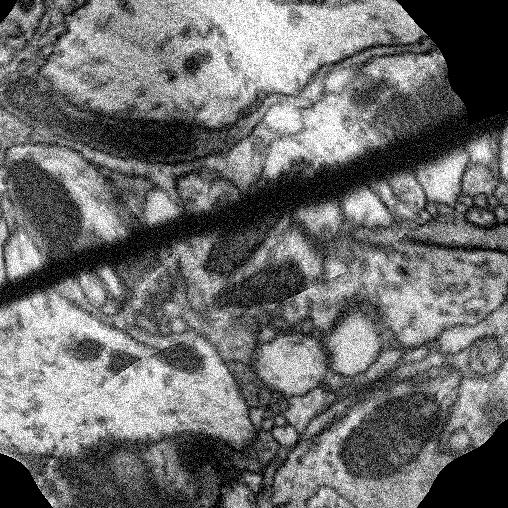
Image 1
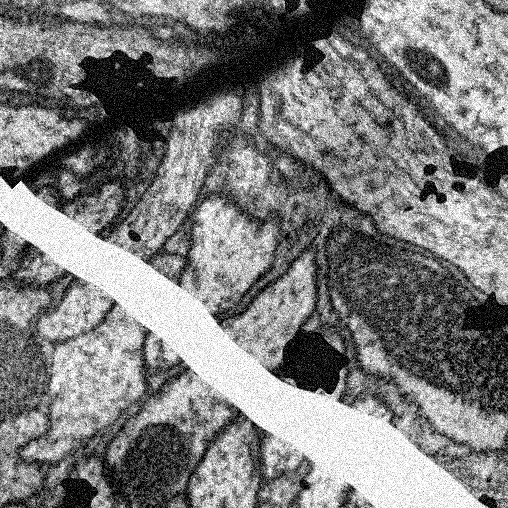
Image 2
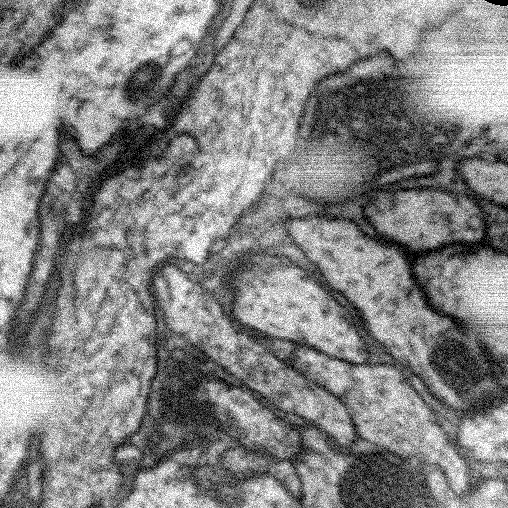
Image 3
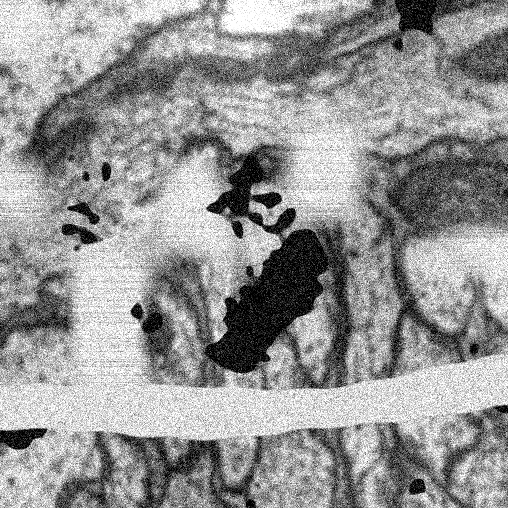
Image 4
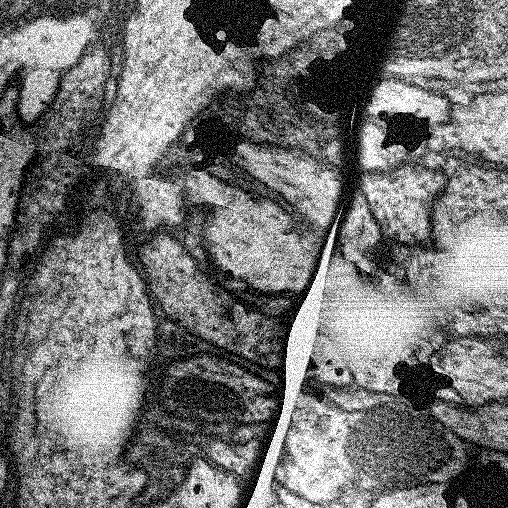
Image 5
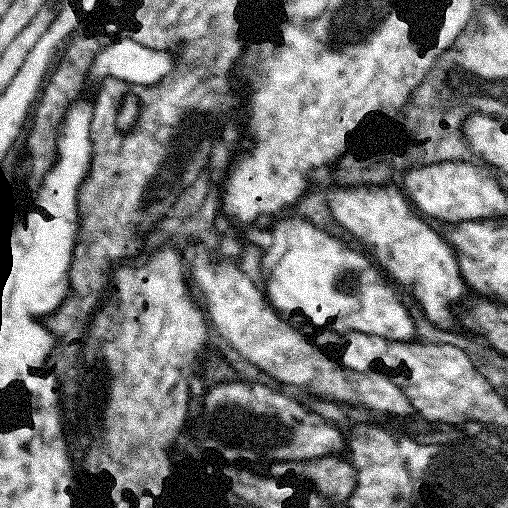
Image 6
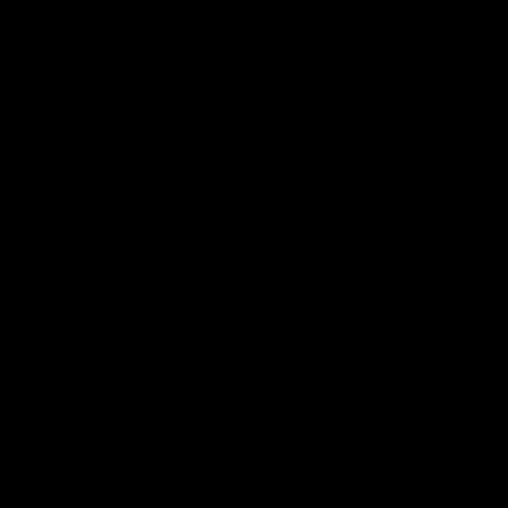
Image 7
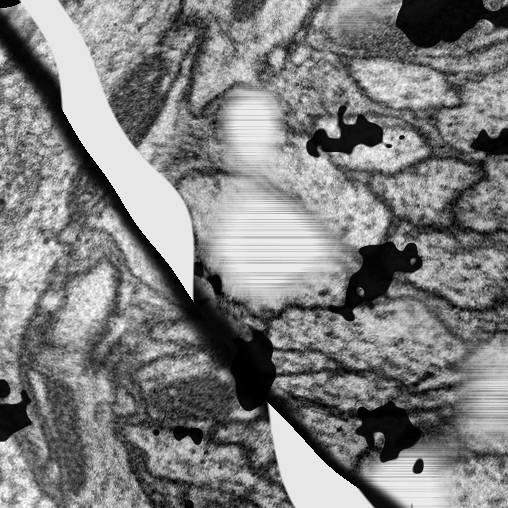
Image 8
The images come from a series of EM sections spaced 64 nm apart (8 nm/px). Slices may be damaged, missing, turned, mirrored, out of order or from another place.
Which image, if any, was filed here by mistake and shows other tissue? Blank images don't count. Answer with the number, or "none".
1

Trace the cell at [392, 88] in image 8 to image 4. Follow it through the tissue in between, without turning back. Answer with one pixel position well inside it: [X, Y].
[507, 300]

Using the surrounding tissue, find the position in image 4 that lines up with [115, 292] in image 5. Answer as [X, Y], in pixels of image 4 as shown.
[152, 156]

